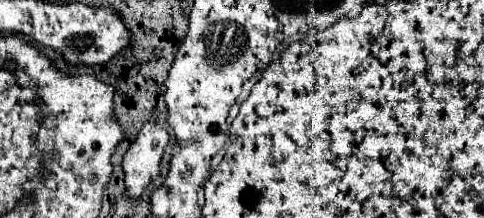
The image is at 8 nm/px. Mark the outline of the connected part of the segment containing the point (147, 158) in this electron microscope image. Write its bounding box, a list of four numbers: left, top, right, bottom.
[124,123,170,197]

